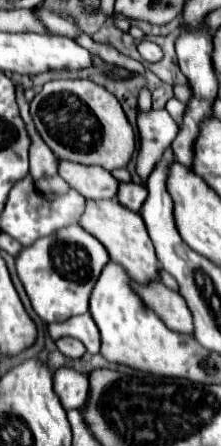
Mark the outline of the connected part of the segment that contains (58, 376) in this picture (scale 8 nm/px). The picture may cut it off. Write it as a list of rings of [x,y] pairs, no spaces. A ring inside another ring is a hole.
[[[61,367],[53,373],[53,387],[55,387],[55,393],[65,411],[81,409],[87,399],[89,379],[81,373],[77,373],[75,369]]]

